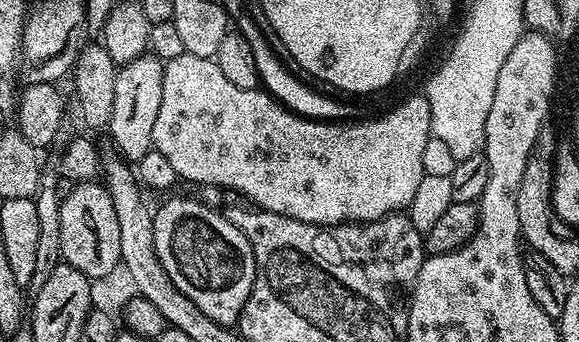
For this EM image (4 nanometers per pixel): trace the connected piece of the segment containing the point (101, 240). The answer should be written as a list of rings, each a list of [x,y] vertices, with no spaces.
[[[98,180],[80,181],[70,188],[59,202],[62,260],[92,279],[108,275],[121,262],[121,223],[117,223],[113,199]]]

